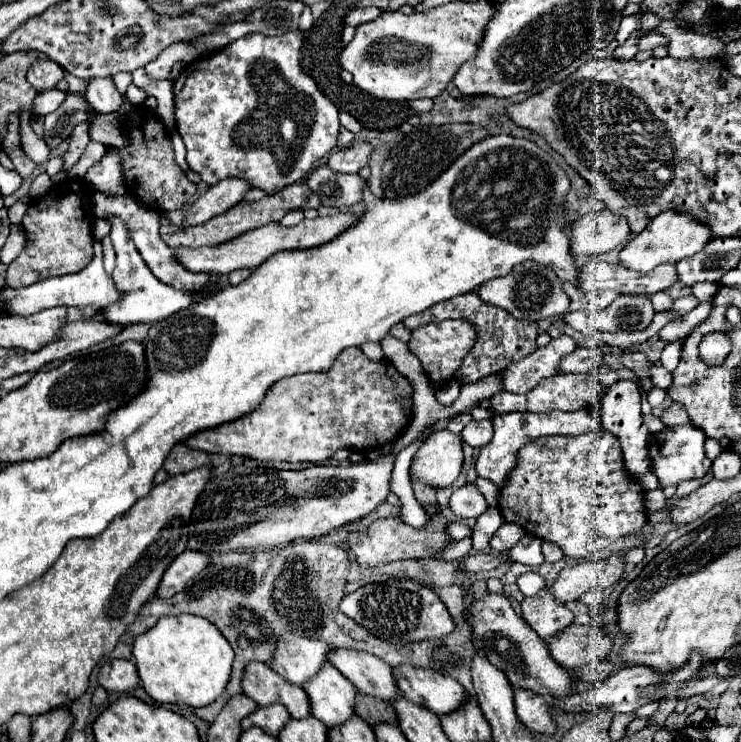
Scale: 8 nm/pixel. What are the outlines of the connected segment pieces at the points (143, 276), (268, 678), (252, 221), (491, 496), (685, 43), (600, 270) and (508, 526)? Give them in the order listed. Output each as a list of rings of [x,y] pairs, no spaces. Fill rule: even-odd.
[[[105,215],[105,221],[111,223],[111,241],[115,247],[115,255],[117,255],[117,263],[115,263],[115,271],[113,271],[113,281],[115,287],[119,289],[119,293],[123,293],[123,297],[111,305],[107,305],[105,309],[99,309],[97,313],[103,317],[103,321],[107,323],[117,323],[117,325],[135,325],[135,323],[155,323],[161,321],[181,309],[187,309],[189,305],[197,303],[199,297],[195,297],[195,291],[187,291],[187,289],[175,289],[163,281],[159,281],[151,269],[145,265],[145,261],[139,257],[139,251],[133,245],[131,239],[131,231],[125,225],[123,219],[119,219],[117,215]]]
[[[249,661],[243,669],[241,687],[243,693],[261,707],[281,703],[295,719],[303,719],[309,715],[307,693],[303,693],[301,687],[283,681],[283,677],[279,677],[267,663]]]
[[[297,183],[297,185],[289,185],[289,189],[283,189],[279,191],[277,195],[267,195],[263,197],[261,201],[255,201],[255,203],[237,203],[231,211],[227,213],[221,213],[221,217],[213,217],[211,221],[203,223],[203,225],[197,225],[197,227],[191,227],[191,229],[175,229],[175,225],[163,215],[161,217],[161,239],[167,241],[167,245],[171,247],[203,247],[203,245],[221,245],[221,243],[227,243],[251,229],[257,229],[257,227],[263,227],[267,223],[279,223],[289,211],[293,209],[317,209],[321,205],[319,197],[305,185],[305,183]]]
[[[477,477],[477,479],[475,479],[475,485],[477,485],[477,489],[485,495],[489,507],[497,507],[497,505],[499,505],[499,503],[497,503],[497,499],[499,499],[499,489],[497,489],[491,481],[487,481],[487,479],[483,479],[483,477]]]
[[[673,19],[665,21],[657,33],[669,37],[669,55],[679,59],[717,57],[717,53],[721,53],[725,47],[725,43],[715,35],[697,35],[691,29],[681,29]]]
[[[587,261],[579,271],[579,289],[585,293],[613,289],[627,295],[653,295],[669,289],[679,281],[675,265],[663,263],[649,273],[639,273],[623,265],[611,265],[603,261]]]
[[[505,521],[505,523],[497,529],[497,533],[491,537],[491,549],[499,551],[499,553],[501,553],[501,551],[507,551],[507,549],[511,549],[511,545],[515,545],[523,535],[525,535],[523,527]]]

